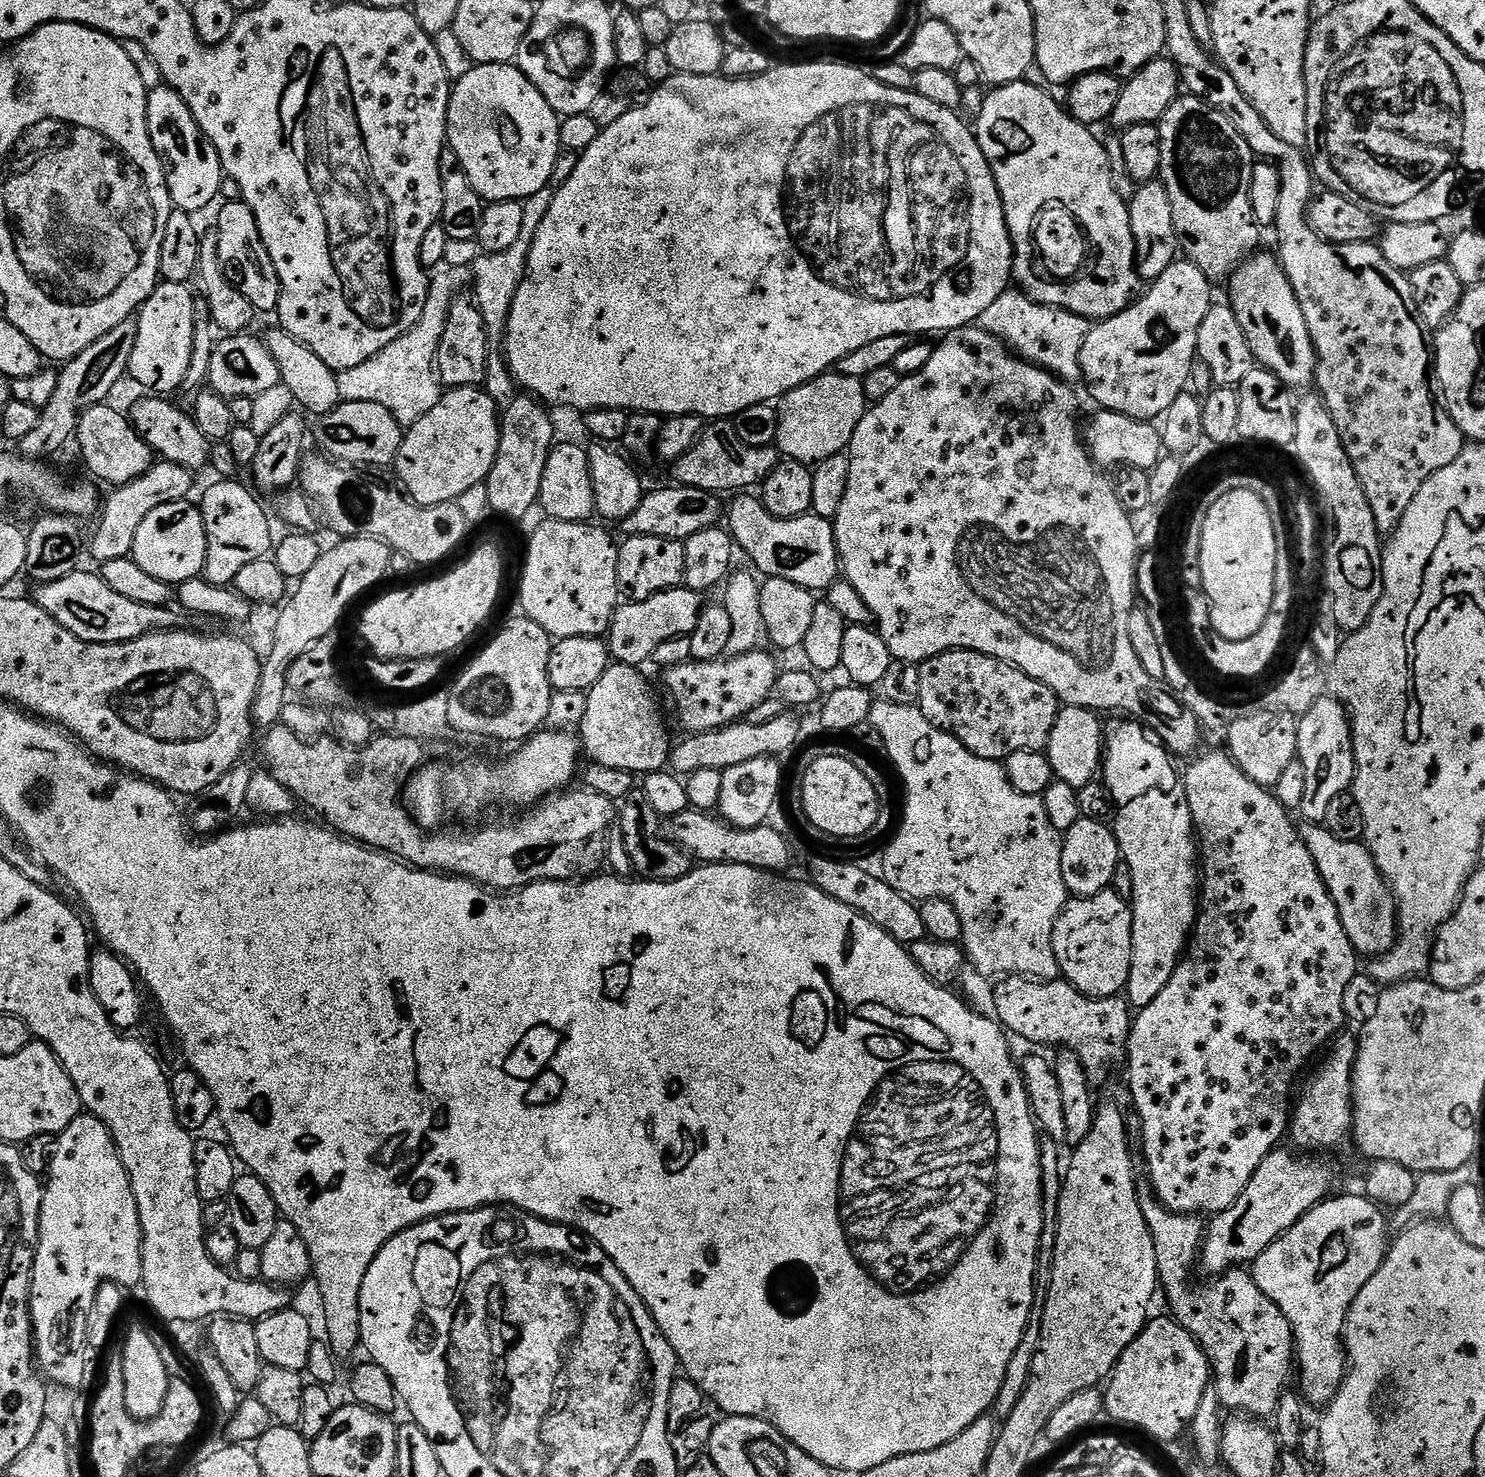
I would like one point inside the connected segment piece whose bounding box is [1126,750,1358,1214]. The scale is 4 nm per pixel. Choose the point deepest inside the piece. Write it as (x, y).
(1260, 988)

